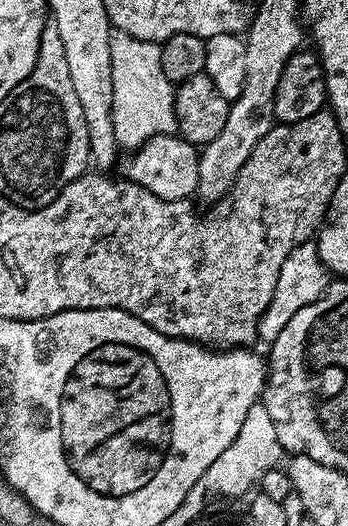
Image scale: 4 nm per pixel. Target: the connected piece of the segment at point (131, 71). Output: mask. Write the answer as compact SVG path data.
M117 31L111 36L113 68L113 130L122 150L138 149L144 141L158 135L177 133L173 82L163 75L161 47L158 42L135 39Z

